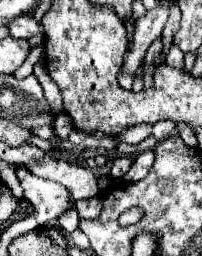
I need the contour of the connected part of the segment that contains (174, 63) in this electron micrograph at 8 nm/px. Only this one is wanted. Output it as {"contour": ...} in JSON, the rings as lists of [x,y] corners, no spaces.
{"contour":[[[175,45],[169,49],[169,53],[167,53],[167,59],[165,59],[165,63],[169,65],[169,67],[177,67],[177,69],[183,69],[183,53],[181,53],[181,49],[177,49]]]}

